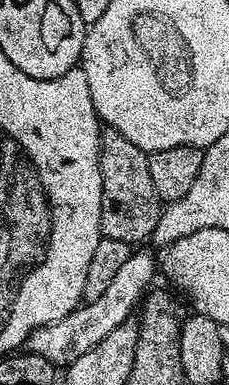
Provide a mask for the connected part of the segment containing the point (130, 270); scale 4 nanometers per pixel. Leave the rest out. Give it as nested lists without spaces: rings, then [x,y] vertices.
[[[134,251],[123,262],[121,269],[115,274],[107,290],[99,294],[99,298],[82,303],[71,314],[59,318],[59,322],[51,322],[47,326],[35,329],[34,332],[25,339],[24,347],[30,352],[39,354],[39,358],[47,358],[55,366],[68,366],[75,362],[75,358],[80,358],[82,354],[87,354],[91,346],[96,346],[115,330],[124,320],[130,319],[134,310],[138,307],[145,293],[150,291],[153,275],[158,275],[159,260],[149,252]]]

